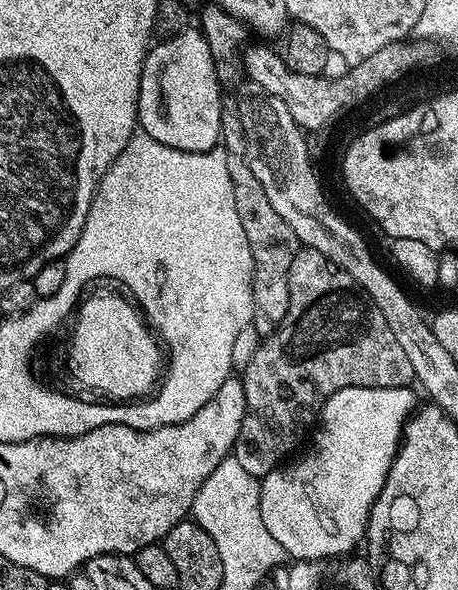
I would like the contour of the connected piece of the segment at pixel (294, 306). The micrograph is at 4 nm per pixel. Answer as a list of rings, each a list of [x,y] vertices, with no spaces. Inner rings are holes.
[[[302,246],[296,252],[292,269],[288,272],[288,316],[284,316],[274,334],[265,335],[259,342],[262,343],[255,348],[246,371],[241,371],[240,374],[248,408],[244,424],[240,424],[240,436],[236,436],[232,451],[233,461],[238,461],[238,466],[242,469],[239,471],[259,480],[283,465],[299,449],[298,441],[307,437],[308,431],[322,413],[322,405],[328,400],[328,396],[332,396],[332,392],[340,392],[340,388],[353,386],[400,388],[410,386],[415,381],[412,364],[407,354],[400,349],[400,344],[396,341],[392,328],[388,328],[388,320],[384,320],[380,308],[372,304],[360,284],[356,284],[356,280],[352,280],[352,276],[348,276],[344,268],[332,264],[328,256],[307,246]]]

